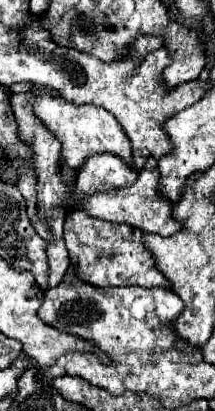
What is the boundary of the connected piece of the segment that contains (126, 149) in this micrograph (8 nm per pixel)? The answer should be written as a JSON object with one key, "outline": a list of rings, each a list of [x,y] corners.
{"outline":[[[36,87],[30,89],[30,93],[34,93],[34,115],[40,123],[44,123],[54,135],[56,139],[62,143],[62,151],[60,151],[60,159],[64,163],[68,163],[72,169],[82,167],[82,163],[86,161],[88,155],[92,153],[118,153],[118,157],[122,157],[130,167],[132,165],[132,145],[130,139],[126,137],[124,129],[120,127],[120,123],[102,107],[98,105],[72,105],[68,101],[64,101],[62,97],[52,97],[50,93],[38,91]]]}

